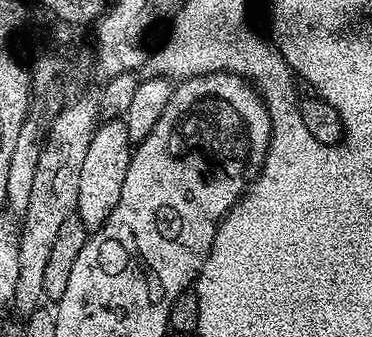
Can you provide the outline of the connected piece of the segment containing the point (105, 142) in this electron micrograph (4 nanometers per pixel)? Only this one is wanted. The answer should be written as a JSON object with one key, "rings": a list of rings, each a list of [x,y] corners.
{"rings":[[[123,120],[97,124],[96,133],[86,147],[86,159],[82,163],[82,175],[78,179],[78,203],[75,216],[90,231],[95,231],[106,223],[106,219],[118,207],[122,195],[122,183],[126,183],[126,171],[132,162],[134,144],[127,135]]]}

